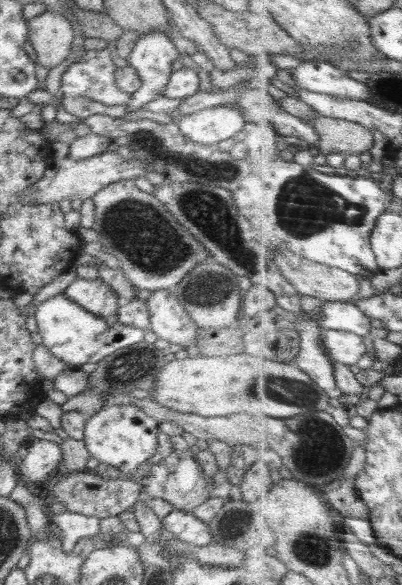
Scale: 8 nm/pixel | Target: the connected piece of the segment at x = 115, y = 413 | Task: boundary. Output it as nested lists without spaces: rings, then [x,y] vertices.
[[[132,403],[111,404],[101,407],[93,417],[86,418],[84,442],[91,458],[117,468],[124,474],[123,479],[133,480],[132,474],[157,452],[160,433],[157,420],[147,417],[138,406]]]

